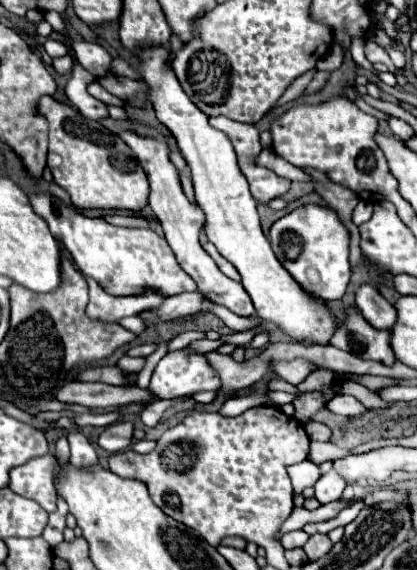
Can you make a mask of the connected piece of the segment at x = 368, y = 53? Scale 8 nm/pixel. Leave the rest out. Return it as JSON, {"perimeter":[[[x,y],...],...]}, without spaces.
{"perimeter":[[[367,40],[364,47],[364,53],[370,63],[385,63],[390,73],[392,73],[393,75],[398,74],[398,71],[395,71],[398,69],[394,66],[389,55],[382,47],[378,46],[376,43],[372,42],[371,40]]]}

